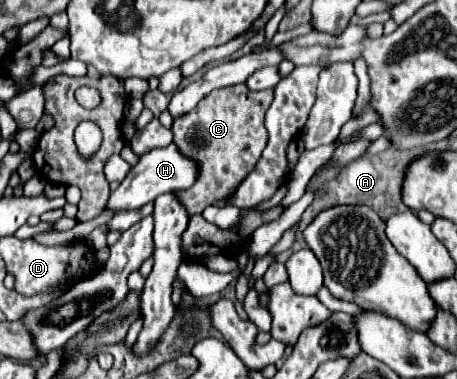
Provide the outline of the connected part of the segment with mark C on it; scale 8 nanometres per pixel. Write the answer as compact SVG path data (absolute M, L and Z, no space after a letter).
M233 85L231 89L217 89L215 93L209 93L209 97L195 107L195 111L187 113L187 117L179 117L179 121L173 121L173 143L183 155L195 159L199 167L193 187L175 191L177 199L187 205L189 215L199 215L215 201L227 199L253 171L267 145L267 129L263 119L271 101L273 89L251 91L247 85Z

